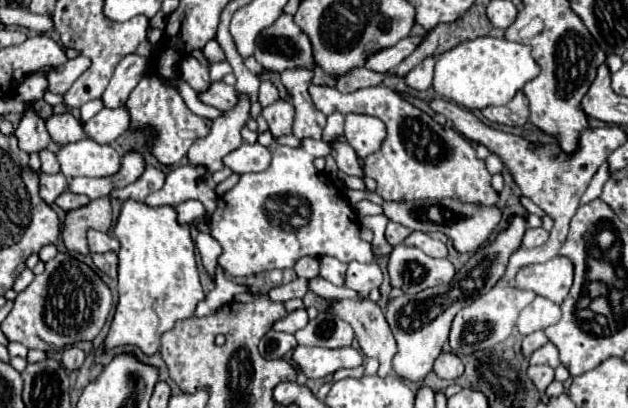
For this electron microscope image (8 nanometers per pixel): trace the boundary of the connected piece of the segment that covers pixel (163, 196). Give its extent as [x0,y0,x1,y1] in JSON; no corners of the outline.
[145,166,217,233]

